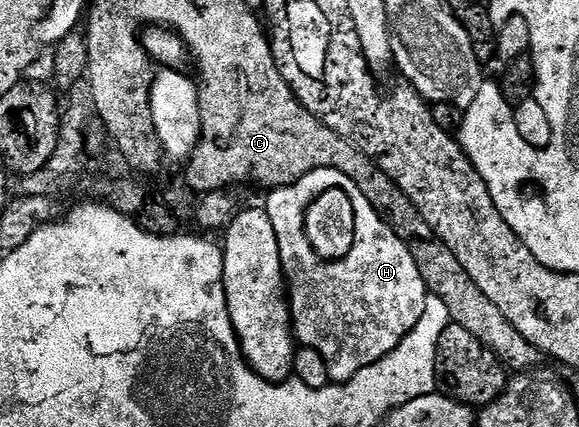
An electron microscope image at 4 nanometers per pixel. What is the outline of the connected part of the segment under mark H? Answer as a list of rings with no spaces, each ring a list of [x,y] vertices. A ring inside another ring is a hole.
[[[366,194],[352,196],[352,204],[356,204],[356,208],[352,208],[352,212],[344,212],[344,216],[336,216],[336,212],[332,212],[332,216],[328,216],[328,224],[332,224],[332,228],[336,228],[336,232],[348,232],[348,240],[340,240],[340,244],[336,244],[334,249],[336,256],[324,256],[324,252],[316,252],[316,244],[308,244],[308,252],[284,252],[280,257],[284,267],[286,295],[292,310],[295,339],[303,347],[313,348],[325,359],[326,370],[329,371],[329,378],[332,382],[352,380],[354,374],[358,374],[358,370],[378,362],[383,356],[394,351],[402,342],[402,338],[406,338],[406,334],[410,334],[410,330],[414,330],[414,326],[422,318],[422,314],[426,310],[426,298],[430,294],[426,282],[422,282],[422,274],[418,274],[418,266],[414,266],[414,258],[410,258],[410,250],[406,250],[402,238],[398,238],[398,234],[394,234],[394,230],[374,210],[374,206],[370,206],[370,202],[366,202]]]

